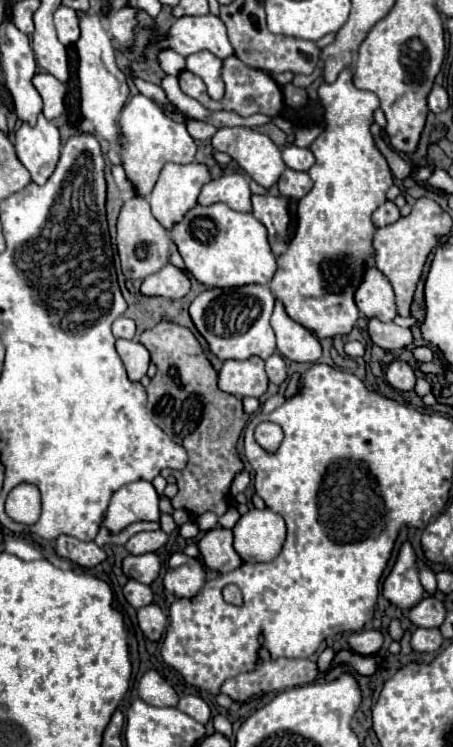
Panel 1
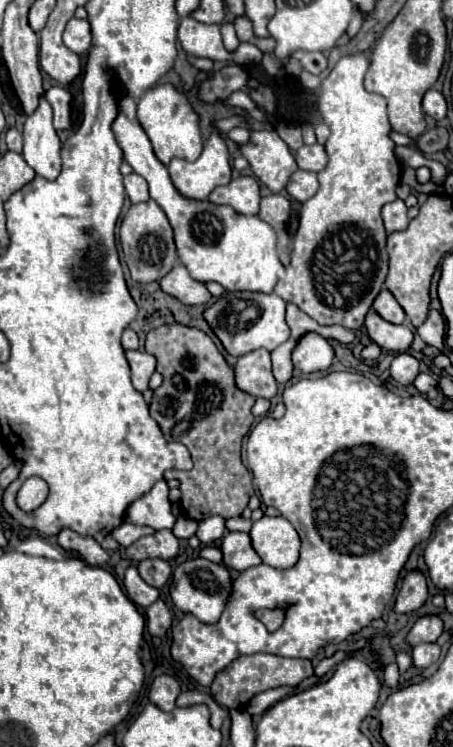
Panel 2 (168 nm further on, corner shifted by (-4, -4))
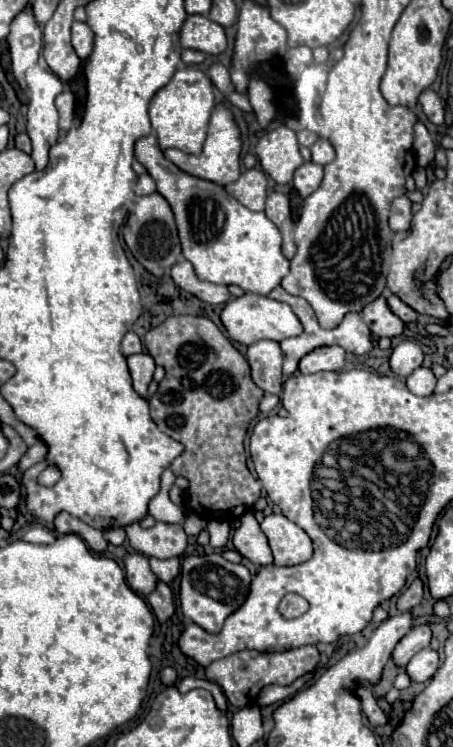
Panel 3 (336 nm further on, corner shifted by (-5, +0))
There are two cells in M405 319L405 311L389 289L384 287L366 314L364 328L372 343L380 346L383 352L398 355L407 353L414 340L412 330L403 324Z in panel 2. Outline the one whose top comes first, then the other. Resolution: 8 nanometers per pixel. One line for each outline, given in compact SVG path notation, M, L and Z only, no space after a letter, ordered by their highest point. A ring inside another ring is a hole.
M387 287L382 288L372 302L371 309L375 310L381 318L391 322L391 324L404 325L406 314L399 302L395 300L395 296L389 292Z
M370 309L364 320L366 333L373 341L382 348L383 352L398 355L407 353L414 340L414 334L408 326L391 324L381 318L375 310Z

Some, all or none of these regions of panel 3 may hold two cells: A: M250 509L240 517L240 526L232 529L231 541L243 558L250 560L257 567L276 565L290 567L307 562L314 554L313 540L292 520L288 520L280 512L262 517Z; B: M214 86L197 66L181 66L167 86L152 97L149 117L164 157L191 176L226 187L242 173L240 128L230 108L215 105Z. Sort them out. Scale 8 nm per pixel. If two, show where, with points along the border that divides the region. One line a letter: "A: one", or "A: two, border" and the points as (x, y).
A: two, border (260, 520), (259, 525), (267, 538), (273, 564)
B: two, border (215, 105), (208, 121), (202, 149), (197, 154), (175, 147), (163, 150)

